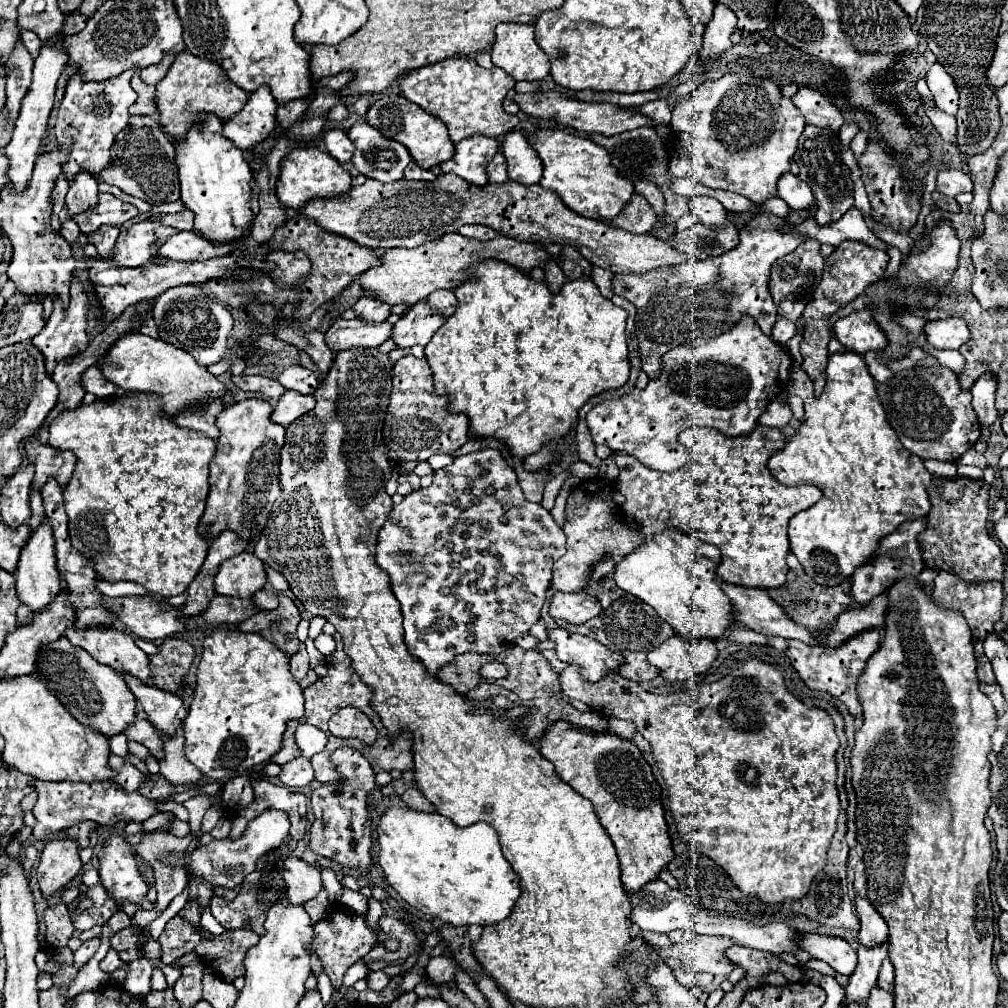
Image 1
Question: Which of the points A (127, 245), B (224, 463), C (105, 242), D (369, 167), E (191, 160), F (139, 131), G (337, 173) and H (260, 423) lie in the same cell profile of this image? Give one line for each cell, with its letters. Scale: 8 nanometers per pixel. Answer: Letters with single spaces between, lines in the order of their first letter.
A
B H
C
D
E
F
G

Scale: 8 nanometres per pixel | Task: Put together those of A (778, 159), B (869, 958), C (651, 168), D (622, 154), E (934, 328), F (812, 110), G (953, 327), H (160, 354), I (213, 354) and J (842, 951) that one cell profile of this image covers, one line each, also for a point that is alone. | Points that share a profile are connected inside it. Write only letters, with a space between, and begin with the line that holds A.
A
B
C D
E G
F
H
I
J

